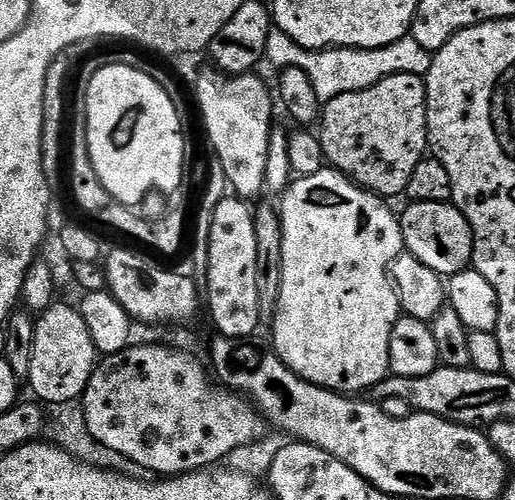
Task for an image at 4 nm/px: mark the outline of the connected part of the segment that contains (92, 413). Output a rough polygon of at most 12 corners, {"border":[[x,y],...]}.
{"border":[[173,346],[104,357],[80,397],[158,477],[220,465],[261,413]]}

